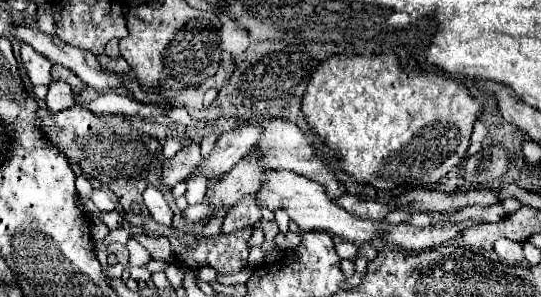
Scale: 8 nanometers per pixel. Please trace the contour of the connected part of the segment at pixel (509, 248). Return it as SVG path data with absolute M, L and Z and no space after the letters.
M500 238L494 243L494 251L504 261L510 261L510 263L524 261L524 253L522 253L520 242Z

